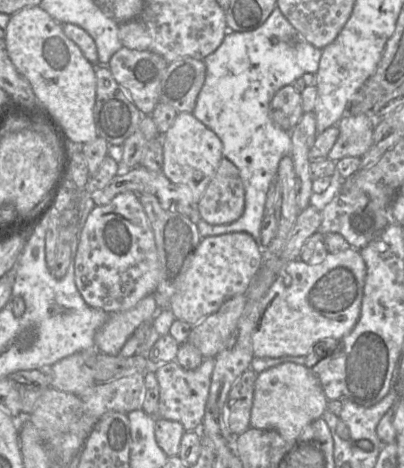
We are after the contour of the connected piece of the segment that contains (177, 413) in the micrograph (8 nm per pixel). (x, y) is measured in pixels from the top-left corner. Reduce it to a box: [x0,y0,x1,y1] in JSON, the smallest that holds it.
[153,358,214,431]

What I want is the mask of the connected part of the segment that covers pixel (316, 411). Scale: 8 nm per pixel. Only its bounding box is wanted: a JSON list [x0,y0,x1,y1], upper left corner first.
[250,362,328,441]

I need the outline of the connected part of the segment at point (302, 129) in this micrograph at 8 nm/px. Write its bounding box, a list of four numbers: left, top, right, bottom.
[290,111,317,211]

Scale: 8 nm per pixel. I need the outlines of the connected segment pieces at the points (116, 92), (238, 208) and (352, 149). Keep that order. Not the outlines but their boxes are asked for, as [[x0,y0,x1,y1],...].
[[94,65,142,148],[196,157,245,225],[327,114,382,162]]

